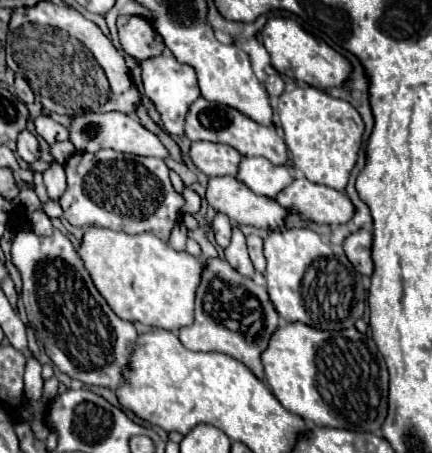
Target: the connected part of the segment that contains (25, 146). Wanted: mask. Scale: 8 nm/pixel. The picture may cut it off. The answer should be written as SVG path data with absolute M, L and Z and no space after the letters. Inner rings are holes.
M23 131L17 139L17 153L21 159L25 159L29 165L39 161L39 141L33 133Z

